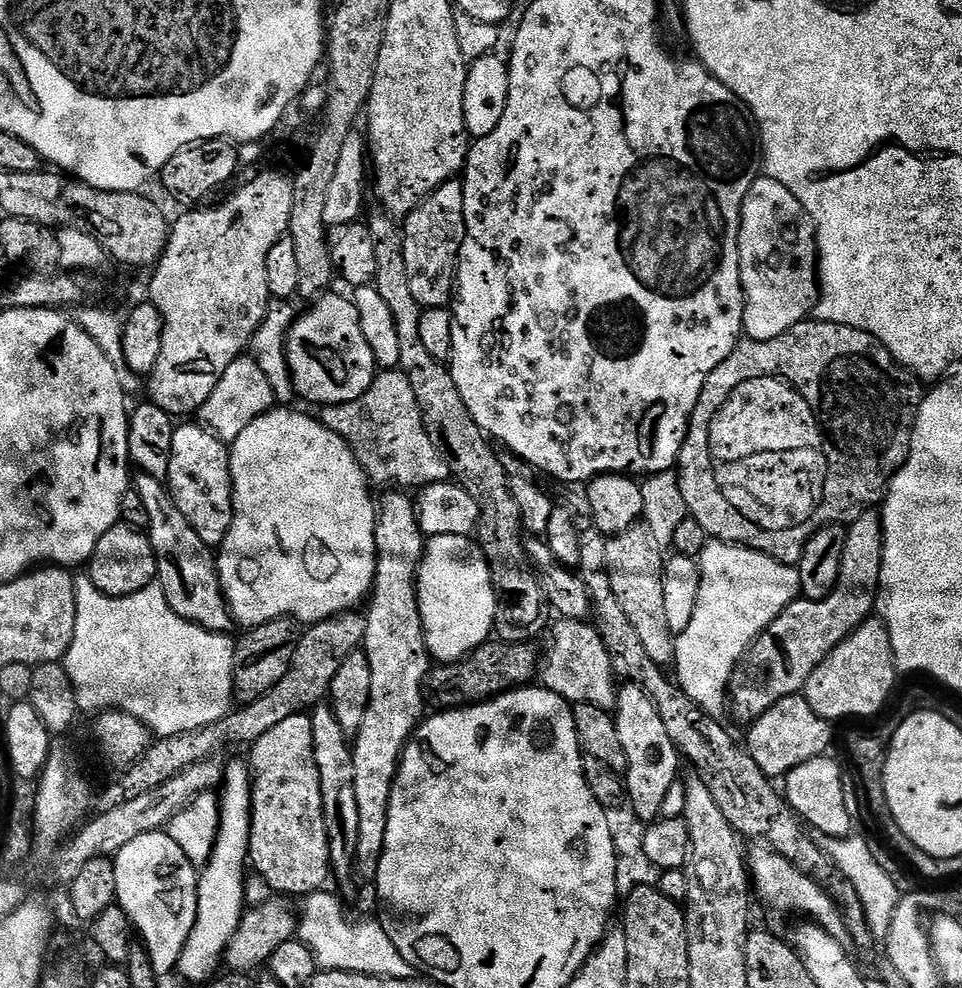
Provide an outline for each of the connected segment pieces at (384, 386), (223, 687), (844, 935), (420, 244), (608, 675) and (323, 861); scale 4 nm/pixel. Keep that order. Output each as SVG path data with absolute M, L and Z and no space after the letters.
M380 370L377 371L376 377L369 383L368 388L358 398L354 398L350 402L342 402L341 404L330 404L321 407L318 412L318 419L326 425L330 430L334 430L334 434L338 434L342 437L348 445L351 446L353 454L356 456L356 460L364 468L364 472L369 478L369 481L373 485L376 484L388 484L384 486L395 486L400 490L423 490L430 484L442 483L449 479L450 473L448 470L448 463L446 458L440 452L438 448L434 446L434 442L430 442L430 438L426 434L424 429L424 423L422 422L422 414L420 413L420 407L418 406L418 398L414 398L414 386L410 386L407 376L399 370Z
M87 574L77 575L76 581L76 621L74 622L74 642L70 642L70 650L64 655L64 669L70 674L70 682L76 691L78 706L81 713L95 713L97 710L115 710L125 712L142 721L148 727L149 733L161 736L181 736L183 732L193 732L199 728L210 726L218 722L222 717L228 715L234 704L232 695L232 675L234 674L234 650L236 645L231 635L222 632L208 632L202 626L191 624L186 618L174 614L166 602L166 594L159 582L154 582L138 594L129 596L107 596L106 593L98 591L94 586L92 577Z
M756 846L753 851L751 849L748 854L748 865L755 897L757 894L766 907L776 912L802 913L806 915L803 917L812 919L840 944L846 946L851 943L851 936L839 905L831 898L827 889L822 889L811 875L804 873L767 846Z
M453 178L438 186L412 213L403 217L402 231L406 278L410 278L414 302L418 302L421 309L448 308L454 300L456 268L460 265L460 251L466 238L463 179Z
M560 618L551 625L551 632L552 641L548 644L548 653L543 653L538 668L539 683L573 706L589 703L599 708L615 709L618 673L602 642L600 631L583 620Z
M311 715L285 718L278 722L274 730L262 734L262 738L258 738L256 743L251 745L250 752L250 768L254 773L254 815L248 847L251 867L256 867L255 875L261 876L273 893L283 894L288 898L307 898L327 885L324 883L330 880L332 871L326 822L322 814L322 786L318 778L318 762L314 762Z

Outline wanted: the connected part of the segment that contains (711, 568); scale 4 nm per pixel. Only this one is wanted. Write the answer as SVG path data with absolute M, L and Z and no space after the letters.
M709 539L698 557L701 584L688 628L676 636L674 676L680 689L702 710L723 719L734 670L753 642L800 595L800 574L793 566L752 548Z

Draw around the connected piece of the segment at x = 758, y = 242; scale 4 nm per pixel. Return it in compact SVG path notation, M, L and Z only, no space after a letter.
M761 175L750 186L740 215L738 250L747 339L773 340L809 319L818 299L816 223L782 182Z

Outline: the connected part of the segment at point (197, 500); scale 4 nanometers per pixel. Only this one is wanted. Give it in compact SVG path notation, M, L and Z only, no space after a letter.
M192 422L181 423L174 434L167 483L178 510L194 526L194 534L209 546L218 546L226 538L234 518L230 448L203 423L188 423Z

